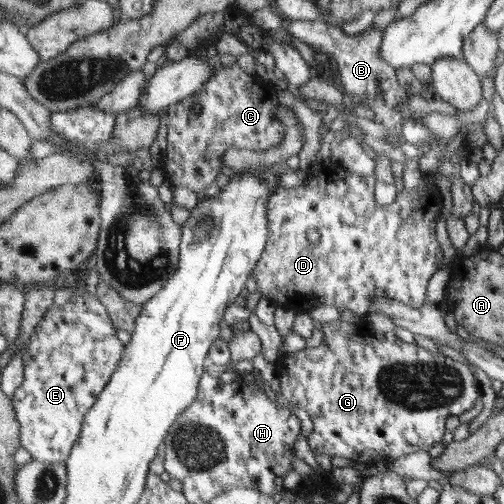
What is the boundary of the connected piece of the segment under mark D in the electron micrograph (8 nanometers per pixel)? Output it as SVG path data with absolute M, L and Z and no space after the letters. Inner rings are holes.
M458 146L452 156L440 157L438 172L424 174L420 188L408 188L398 194L395 203L380 204L376 200L376 178L373 175L360 175L331 160L312 165L306 171L307 177L298 188L280 188L267 199L268 240L262 258L252 271L257 291L261 298L268 298L280 307L288 307L296 315L309 313L320 304L336 306L338 310L350 310L365 317L370 313L372 296L388 296L410 308L422 308L428 304L428 280L434 272L447 265L452 251L444 236L444 220L464 218L474 208L470 186L460 172L460 162L470 156L470 148ZM444 176L450 180L452 204L444 196ZM308 230L316 230L320 239L316 244L308 240Z

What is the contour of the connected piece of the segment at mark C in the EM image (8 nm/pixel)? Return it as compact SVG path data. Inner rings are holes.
M238 64L214 69L201 90L173 105L166 113L168 144L162 162L168 180L202 195L212 182L216 182L224 166L222 156L228 148L268 150L278 147L286 136L286 128L276 118L280 104L274 85L256 74L246 74ZM193 104L202 106L199 116L192 114L190 106Z

